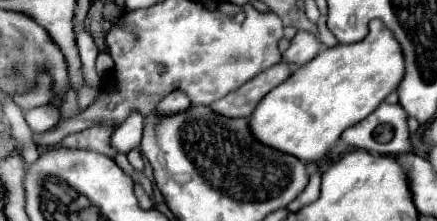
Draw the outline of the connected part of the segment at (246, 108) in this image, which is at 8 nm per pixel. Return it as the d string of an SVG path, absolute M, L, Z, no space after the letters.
M281 61L279 65L273 65L273 67L265 69L263 73L259 73L247 85L239 87L237 91L229 93L227 97L215 101L211 105L211 109L221 115L227 115L227 117L249 117L255 111L255 105L259 105L259 101L271 89L275 89L279 83L283 83L293 71L295 71L293 65L287 65L285 61Z

